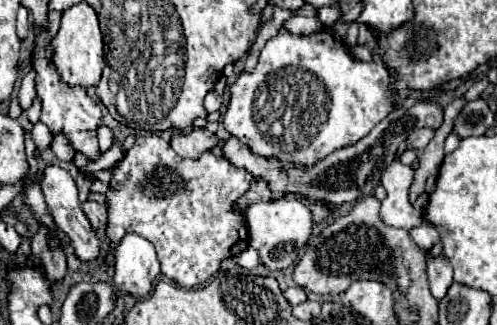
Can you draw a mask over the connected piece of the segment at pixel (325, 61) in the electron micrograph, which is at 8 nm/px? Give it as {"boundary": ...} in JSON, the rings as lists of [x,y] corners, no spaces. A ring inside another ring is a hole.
{"boundary":[[[328,27],[312,35],[292,35],[290,31],[280,29],[266,41],[254,71],[240,75],[230,85],[230,103],[224,115],[224,127],[254,155],[310,169],[326,155],[358,143],[374,125],[396,109],[396,93],[392,91],[392,83],[394,77],[384,63],[358,63],[346,51],[346,43]]]}

